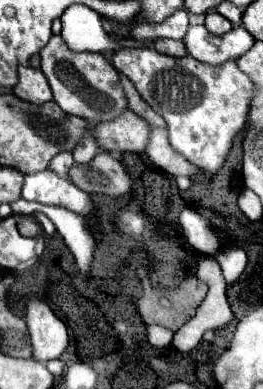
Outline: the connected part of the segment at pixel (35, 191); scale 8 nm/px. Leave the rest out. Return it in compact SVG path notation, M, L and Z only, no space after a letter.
M50 170L24 176L22 198L42 202L42 204L52 204L52 206L64 206L82 216L90 214L90 210L94 208L88 192L80 190L72 182L58 178Z

